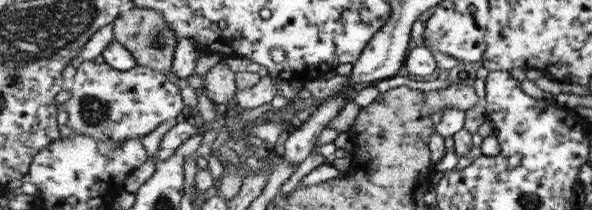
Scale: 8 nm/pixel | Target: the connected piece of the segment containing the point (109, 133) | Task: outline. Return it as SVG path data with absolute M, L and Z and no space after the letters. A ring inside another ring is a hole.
M87 60L78 68L73 90L65 96L64 105L69 113L68 125L73 131L95 137L97 140L107 141L115 138L117 142L145 137L151 131L155 131L161 123L179 117L187 107L181 95L181 87L169 81L164 72L143 65L137 65L131 71L119 71L107 62L99 64Z

